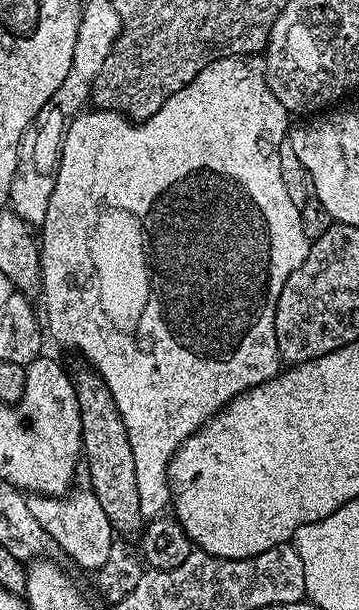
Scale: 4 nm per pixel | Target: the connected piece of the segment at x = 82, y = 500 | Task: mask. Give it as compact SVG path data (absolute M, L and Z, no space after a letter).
M73 488L60 496L33 492L27 497L27 508L31 508L35 520L43 524L43 532L51 536L58 551L62 550L75 565L82 566L89 572L96 572L111 552L115 531L111 520L107 520L107 512L103 512L103 507L99 505L92 489L84 489Z

